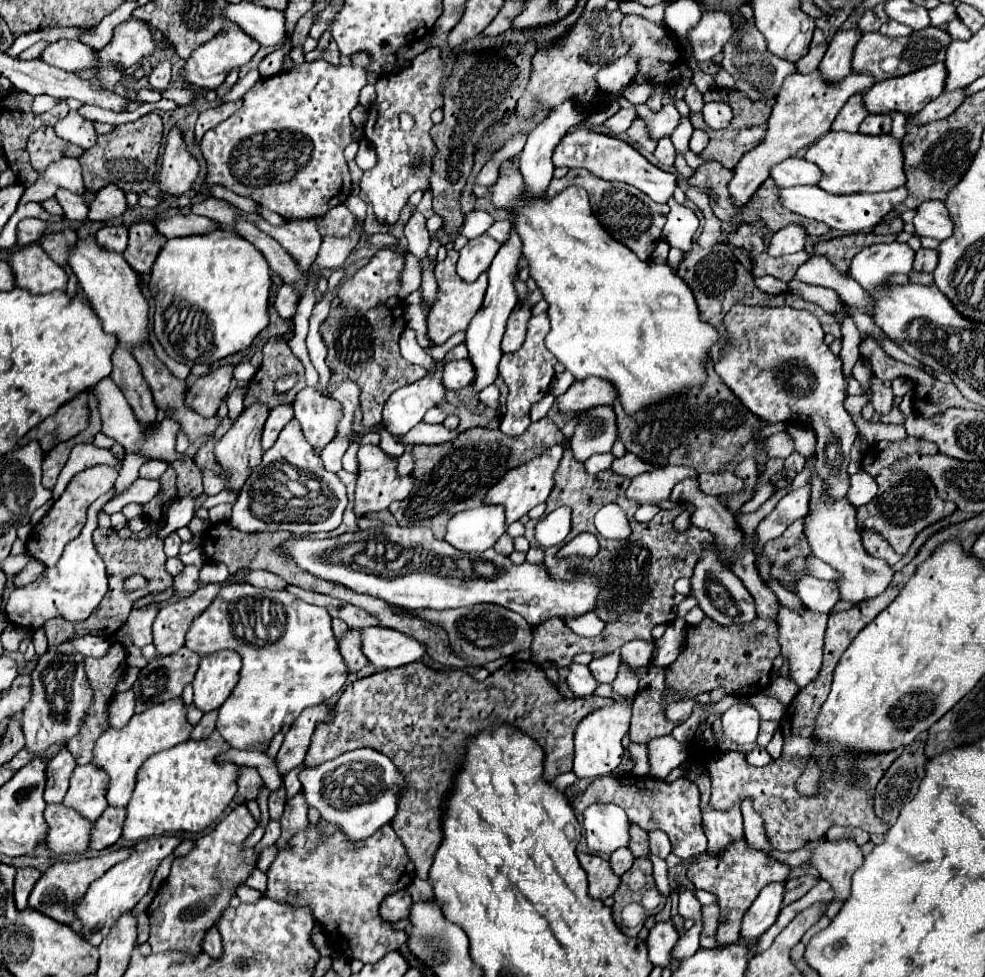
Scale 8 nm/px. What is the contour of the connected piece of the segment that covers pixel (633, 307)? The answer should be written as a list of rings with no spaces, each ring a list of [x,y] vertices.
[[[509,160],[503,162],[501,168],[503,174],[491,186],[491,202],[499,208],[509,206],[517,216],[515,226],[523,240],[523,256],[529,260],[531,278],[549,302],[547,314],[551,318],[551,330],[545,338],[545,346],[565,370],[577,380],[589,376],[609,380],[629,416],[703,386],[707,380],[707,358],[711,356],[711,348],[721,342],[721,334],[713,324],[701,320],[695,296],[677,272],[673,272],[669,264],[641,262],[627,246],[607,236],[605,228],[593,216],[583,188],[567,188],[553,200],[541,198],[525,202],[521,200],[521,174],[511,168]]]

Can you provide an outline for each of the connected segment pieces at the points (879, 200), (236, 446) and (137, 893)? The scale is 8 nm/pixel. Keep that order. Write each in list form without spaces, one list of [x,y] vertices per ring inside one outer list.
[[[795,186],[795,188],[783,188],[779,196],[783,200],[783,206],[791,208],[791,212],[825,222],[833,230],[843,230],[843,232],[853,234],[853,232],[867,232],[873,226],[877,226],[889,210],[893,210],[897,204],[901,204],[907,198],[907,188],[901,186],[895,190],[877,193],[857,192],[857,194],[843,194],[841,196],[841,194],[825,192],[819,186]]]
[[[255,402],[255,404],[247,406],[241,412],[241,416],[233,422],[233,426],[229,428],[229,432],[217,442],[215,456],[217,456],[217,462],[221,464],[223,472],[227,472],[227,488],[239,492],[241,490],[241,484],[251,474],[251,468],[255,468],[255,464],[259,464],[259,460],[263,456],[263,450],[261,450],[261,434],[263,434],[263,426],[265,426],[267,416],[269,416],[267,404]]]
[[[159,836],[159,838],[139,840],[135,844],[133,854],[127,860],[115,864],[109,872],[105,872],[99,880],[95,880],[95,884],[91,884],[91,888],[87,890],[83,900],[77,904],[75,912],[77,912],[77,918],[83,922],[81,934],[93,946],[99,946],[101,940],[113,928],[113,924],[123,914],[129,914],[135,908],[135,904],[151,890],[151,882],[155,878],[155,872],[157,872],[161,860],[167,858],[169,854],[173,854],[173,850],[179,846],[179,842],[181,842],[181,838],[177,838],[177,836]]]

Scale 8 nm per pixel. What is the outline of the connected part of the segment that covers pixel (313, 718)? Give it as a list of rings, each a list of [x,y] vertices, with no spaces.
[[[319,704],[315,708],[303,710],[301,716],[295,720],[295,724],[291,724],[289,732],[285,734],[283,746],[275,758],[275,764],[281,776],[287,776],[293,768],[297,768],[305,760],[317,722],[329,720],[329,714],[331,714],[331,708],[327,704]]]

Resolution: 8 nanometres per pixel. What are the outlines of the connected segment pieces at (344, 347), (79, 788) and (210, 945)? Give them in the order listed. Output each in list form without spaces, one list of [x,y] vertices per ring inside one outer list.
[[[397,300],[395,304],[379,304],[367,316],[347,316],[343,308],[329,312],[321,324],[321,336],[329,348],[327,366],[335,374],[345,374],[361,388],[361,408],[363,408],[363,426],[371,428],[381,424],[381,410],[387,398],[401,386],[411,384],[425,376],[425,368],[407,362],[399,354],[399,336],[405,330],[403,306]]]
[[[95,764],[77,766],[71,776],[71,786],[65,796],[65,804],[83,812],[91,822],[101,816],[101,812],[107,808],[107,772]]]
[[[213,926],[205,932],[205,938],[203,938],[203,950],[207,950],[207,954],[211,958],[217,958],[221,956],[221,936],[219,936],[219,930]]]

